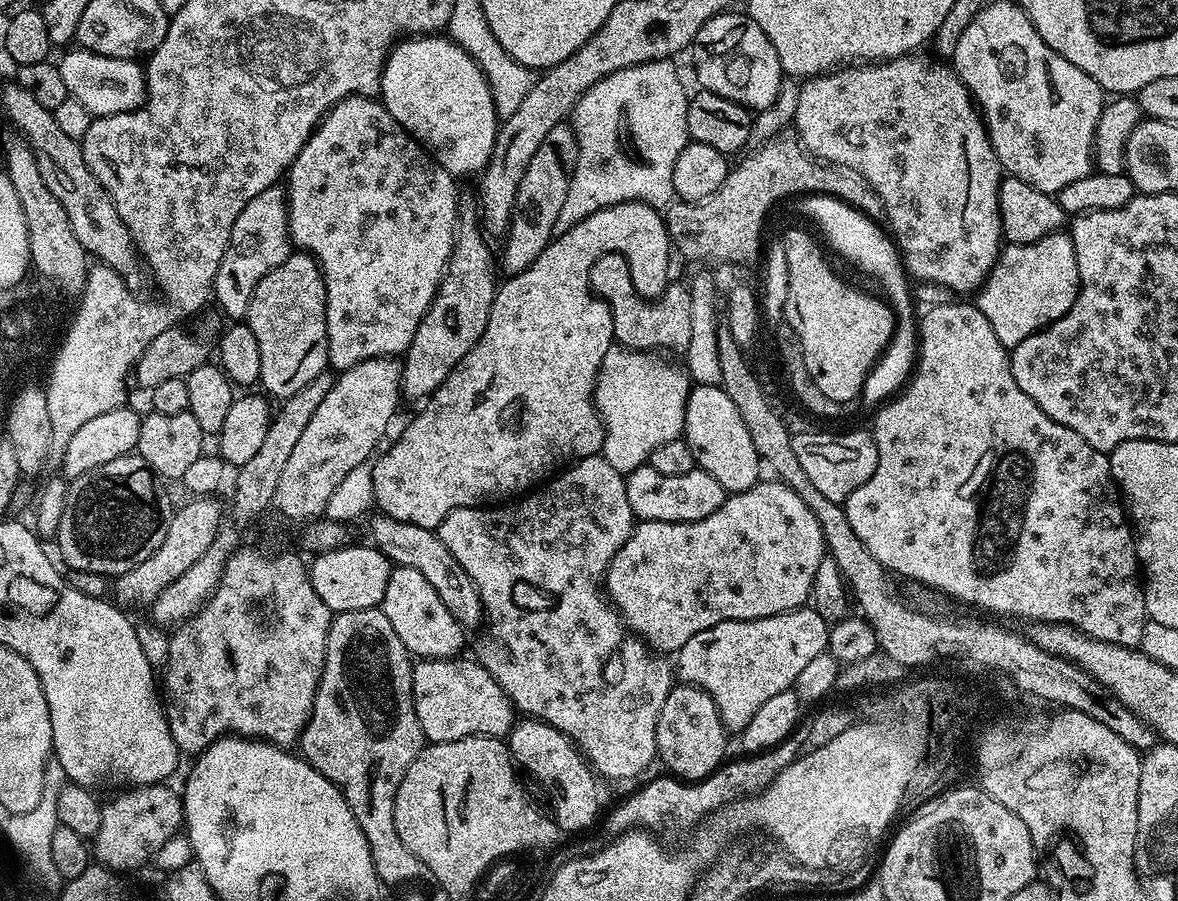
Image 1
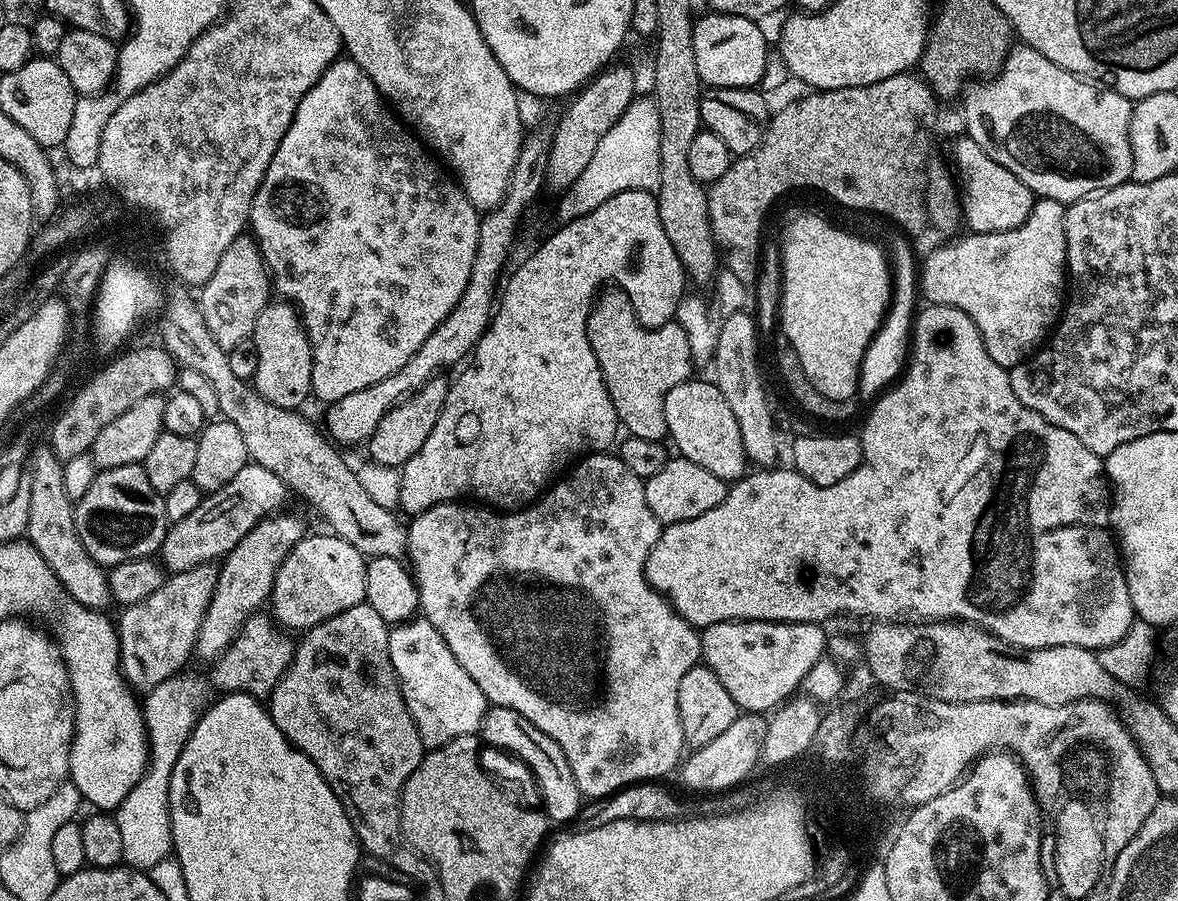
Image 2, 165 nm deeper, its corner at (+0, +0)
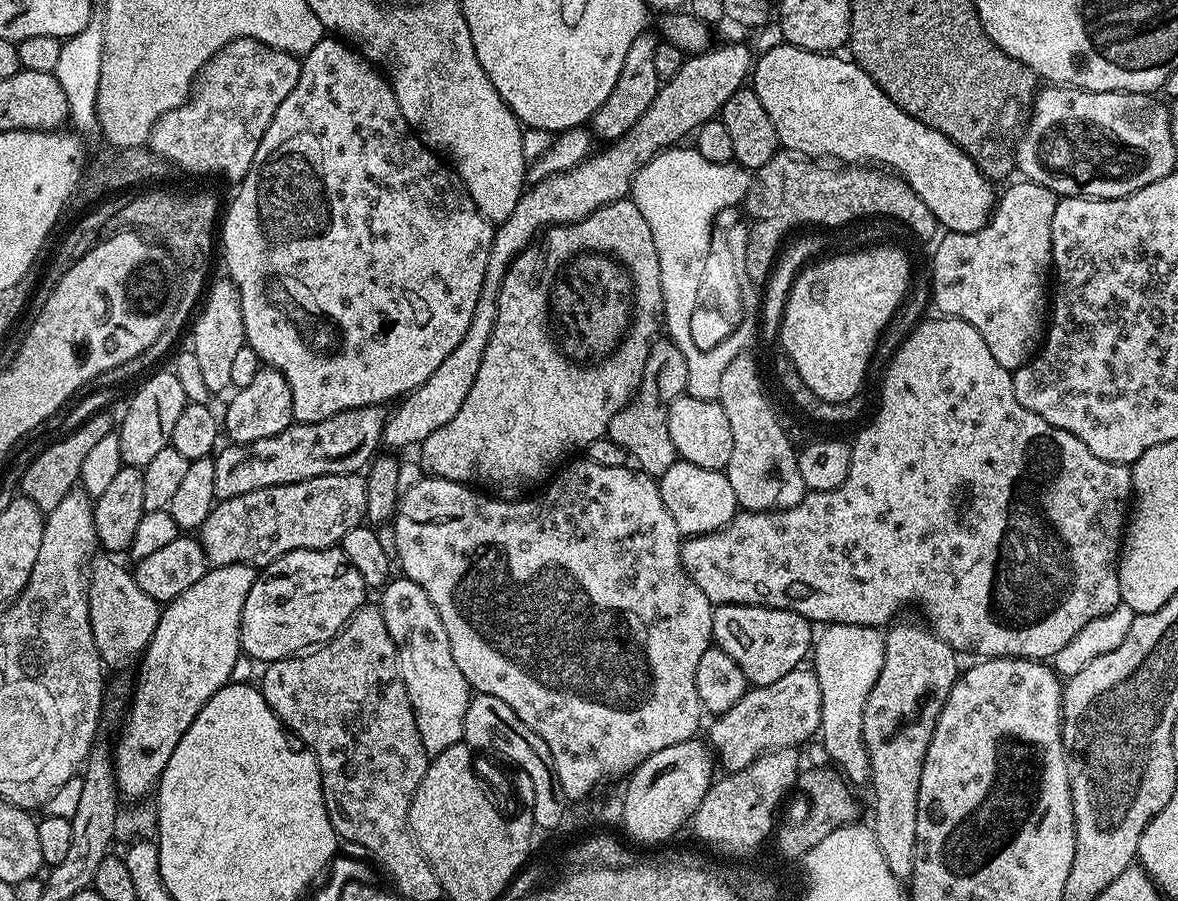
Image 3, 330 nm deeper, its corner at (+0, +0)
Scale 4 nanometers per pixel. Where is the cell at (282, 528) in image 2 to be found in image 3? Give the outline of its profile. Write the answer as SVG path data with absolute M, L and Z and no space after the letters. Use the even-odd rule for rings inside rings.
M227 564L221 568L212 566L202 578L198 578L198 582L194 582L194 586L190 586L190 590L182 590L178 598L163 605L154 638L150 638L138 664L140 673L136 676L136 689L132 692L128 717L120 728L120 737L114 743L116 791L125 801L143 801L147 797L144 795L155 789L162 770L166 770L166 762L170 762L170 754L174 754L174 746L178 746L182 734L190 730L190 722L194 722L198 710L202 710L213 694L233 679L232 671L236 663L242 660L242 606L246 606L246 594L250 594L250 586L254 586L257 575L257 569L251 564Z

